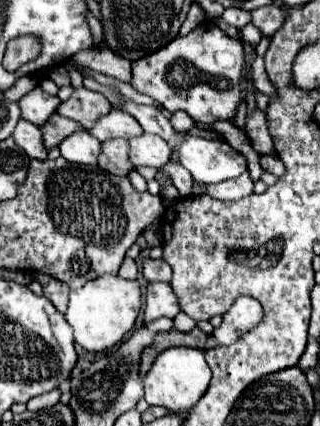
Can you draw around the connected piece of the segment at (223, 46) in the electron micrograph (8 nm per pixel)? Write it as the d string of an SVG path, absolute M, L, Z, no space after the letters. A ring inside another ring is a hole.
M205 20L195 30L191 30L187 36L177 36L171 44L159 48L159 52L151 52L143 56L141 60L133 62L133 76L131 86L163 104L169 112L185 110L189 112L197 122L201 124L213 124L217 120L231 120L243 102L241 94L241 72L245 68L245 52L243 42L237 38L229 38L217 24L211 20Z

